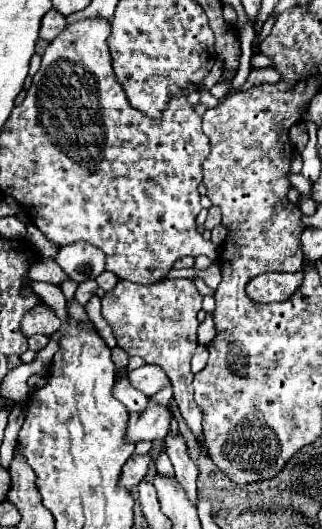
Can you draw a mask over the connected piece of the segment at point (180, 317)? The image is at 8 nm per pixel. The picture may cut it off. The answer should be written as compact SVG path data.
M163 278L159 284L131 284L121 280L101 298L101 314L113 328L117 346L121 346L129 356L141 356L147 364L157 364L163 368L173 384L179 410L199 442L203 442L201 410L193 400L193 372L189 362L197 348L197 312L201 310L201 300L203 296L187 278Z

